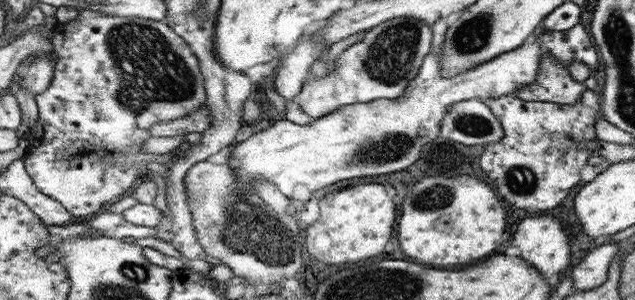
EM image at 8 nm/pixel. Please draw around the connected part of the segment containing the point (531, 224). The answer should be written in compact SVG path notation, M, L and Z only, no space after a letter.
M530 217L518 225L514 247L520 247L520 257L532 261L536 269L544 269L548 277L560 274L570 263L568 233L556 217Z

